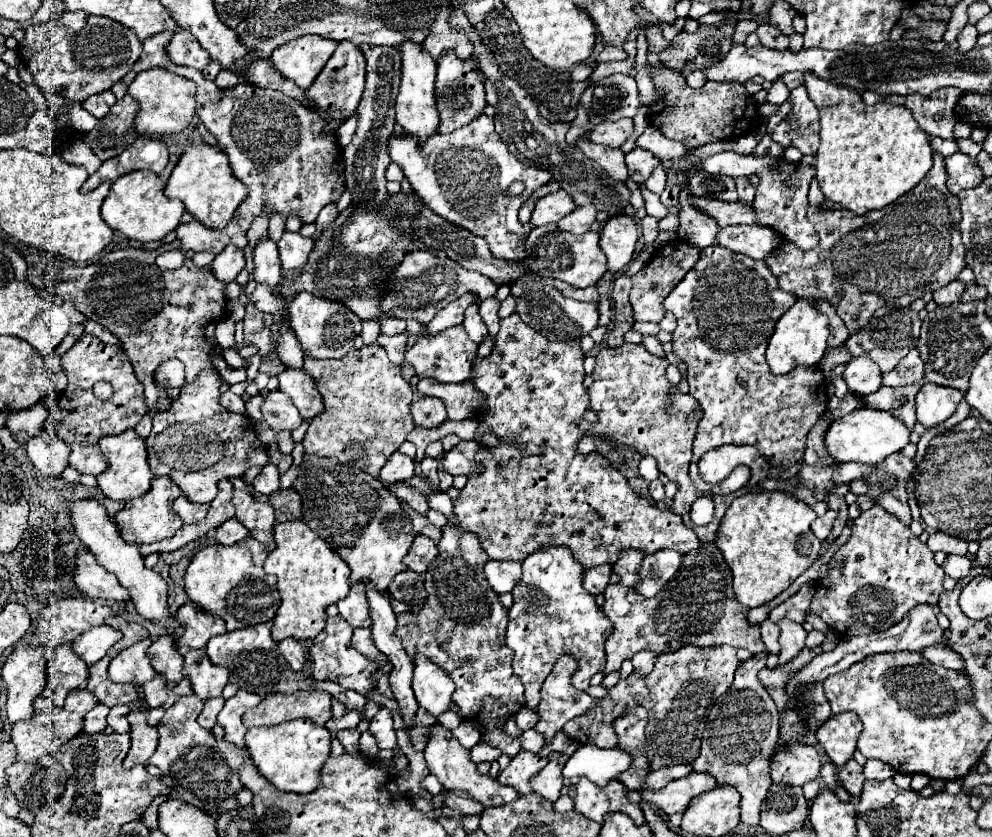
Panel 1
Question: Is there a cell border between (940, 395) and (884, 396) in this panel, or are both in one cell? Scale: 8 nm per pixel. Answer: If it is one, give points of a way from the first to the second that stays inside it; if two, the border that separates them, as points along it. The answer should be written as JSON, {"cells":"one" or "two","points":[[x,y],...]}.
{"cells":"two","points":[[917,420],[915,397],[918,393],[920,386]]}

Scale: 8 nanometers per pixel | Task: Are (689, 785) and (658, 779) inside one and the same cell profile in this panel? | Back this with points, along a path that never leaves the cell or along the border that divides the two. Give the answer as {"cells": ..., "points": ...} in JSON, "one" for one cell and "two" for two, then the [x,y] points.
{"cells":"two","points":[[645,787],[652,790],[660,790],[660,788],[664,788],[672,780],[679,780],[684,778],[684,776],[688,776],[693,769]]}

